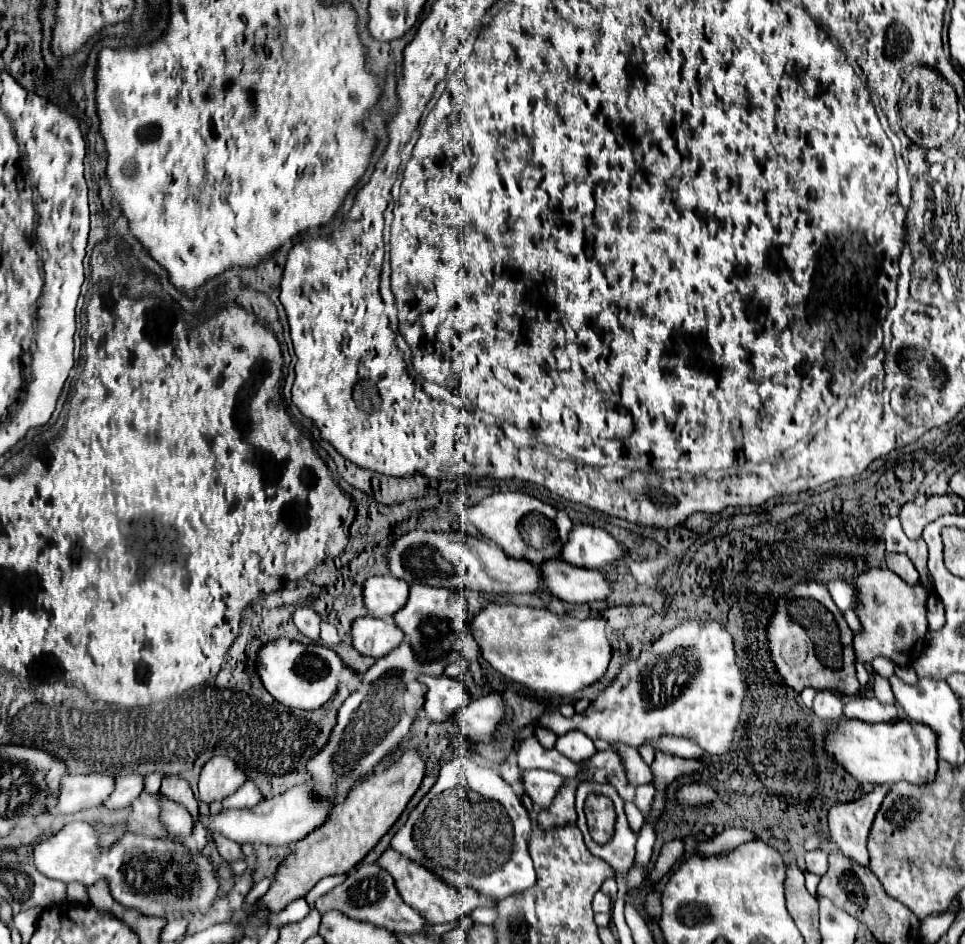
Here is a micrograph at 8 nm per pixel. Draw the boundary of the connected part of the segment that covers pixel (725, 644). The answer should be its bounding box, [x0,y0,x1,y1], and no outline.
[537,620,749,756]

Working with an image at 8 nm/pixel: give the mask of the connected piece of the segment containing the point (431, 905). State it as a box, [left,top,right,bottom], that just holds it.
[375,848,497,924]

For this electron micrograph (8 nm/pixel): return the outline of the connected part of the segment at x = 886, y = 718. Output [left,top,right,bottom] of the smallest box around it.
[843,698,901,722]

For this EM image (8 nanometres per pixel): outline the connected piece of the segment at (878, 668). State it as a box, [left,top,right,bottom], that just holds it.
[871,658,893,678]

